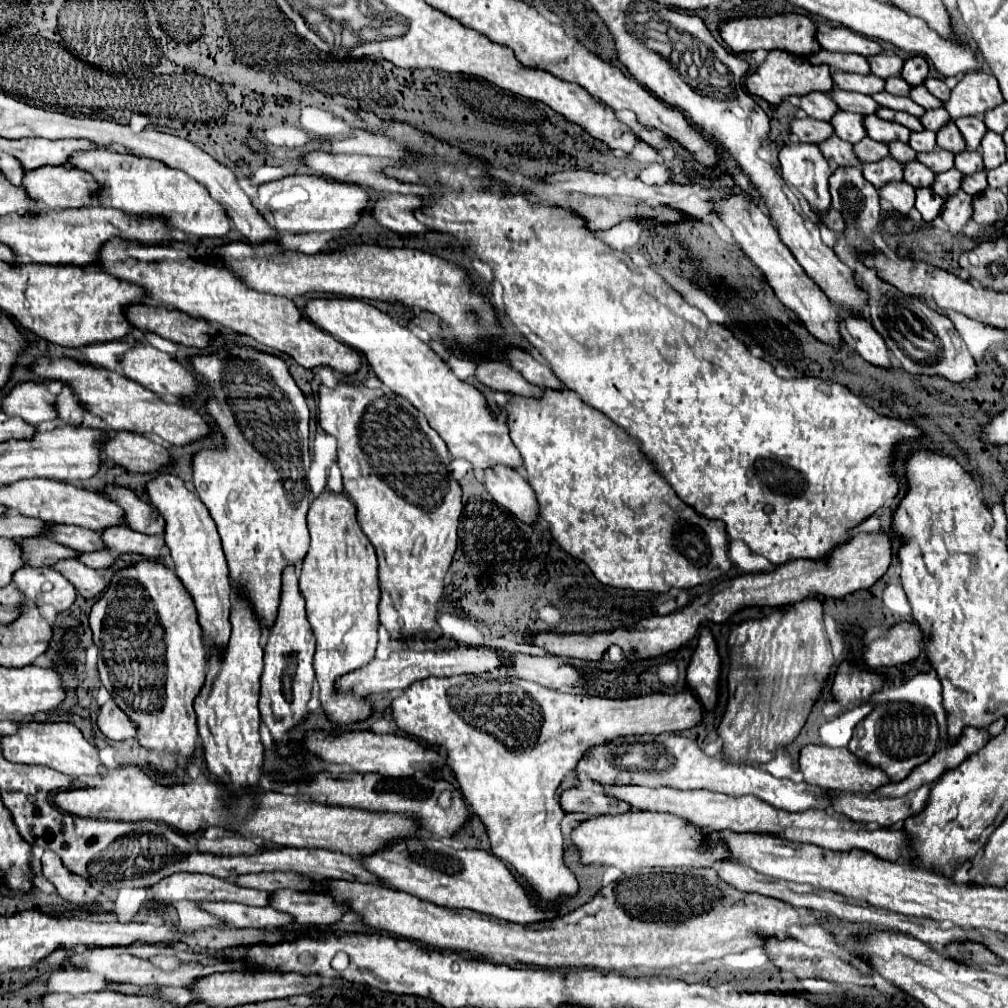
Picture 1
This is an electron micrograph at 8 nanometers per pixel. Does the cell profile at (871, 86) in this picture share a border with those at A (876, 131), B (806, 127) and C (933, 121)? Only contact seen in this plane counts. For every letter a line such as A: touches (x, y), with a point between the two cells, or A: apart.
A: apart
B: apart
C: apart

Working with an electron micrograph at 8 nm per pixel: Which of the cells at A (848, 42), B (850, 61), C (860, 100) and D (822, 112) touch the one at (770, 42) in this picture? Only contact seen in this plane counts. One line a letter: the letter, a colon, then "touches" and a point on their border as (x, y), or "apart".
A: touches (816, 39)
B: touches (811, 53)
C: apart
D: apart

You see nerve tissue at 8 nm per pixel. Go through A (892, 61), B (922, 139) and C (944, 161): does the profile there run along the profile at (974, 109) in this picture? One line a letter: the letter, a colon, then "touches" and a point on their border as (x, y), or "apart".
A: apart
B: apart
C: apart

